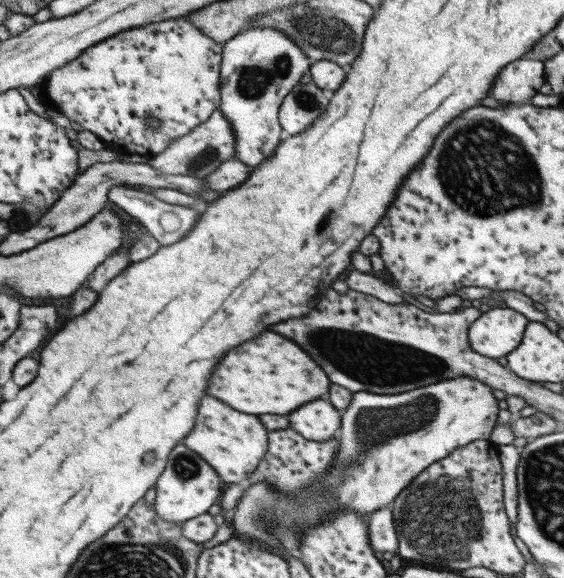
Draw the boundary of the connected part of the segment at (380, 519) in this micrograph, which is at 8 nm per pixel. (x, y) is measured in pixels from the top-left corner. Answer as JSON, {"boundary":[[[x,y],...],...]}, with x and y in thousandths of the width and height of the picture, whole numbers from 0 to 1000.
{"boundary":[[[697,874],[684,875],[656,894],[652,931],[667,955],[707,955],[709,934],[697,893]]]}

